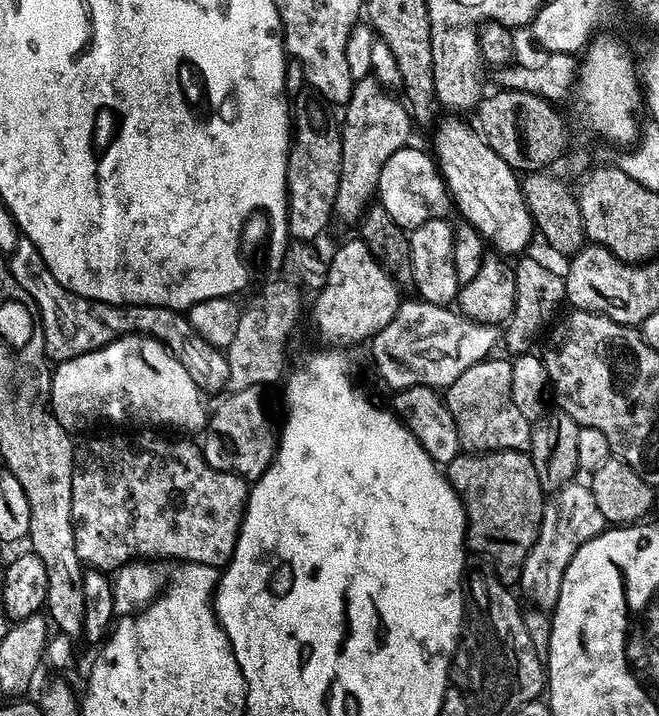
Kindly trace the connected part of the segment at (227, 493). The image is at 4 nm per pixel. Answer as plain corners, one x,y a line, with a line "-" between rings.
104,436
101,440
88,440
83,445
82,443
76,449
76,461
74,462
74,478
72,479
72,525
74,526
74,542
78,550
78,558
89,569
99,570
105,574
112,574
117,569
123,567
124,564
129,564
132,561
139,561
141,558
159,558
161,561
169,562
168,560
180,560
179,562
187,562
189,564
205,564
217,570
223,569
231,560
236,543
240,537
240,527
244,521
244,511
248,505
248,490
249,481
243,480
242,477
237,476
235,472
223,472
222,470
214,470
214,466
210,466
204,461
204,453
199,443
191,444
188,440
163,440
160,436

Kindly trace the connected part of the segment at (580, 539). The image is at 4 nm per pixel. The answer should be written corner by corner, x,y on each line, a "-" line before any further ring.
571,482
551,493
544,505
544,517
538,530
538,538
520,567
518,588
524,591
531,607
536,610
551,610
556,607
558,594
562,590
562,574
566,574
566,566
570,566
570,558
590,538
599,536
605,531
606,522
602,518
602,510
598,510
598,502
594,502
594,494
587,483

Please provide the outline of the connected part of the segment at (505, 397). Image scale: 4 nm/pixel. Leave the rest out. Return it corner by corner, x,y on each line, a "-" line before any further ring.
506,359
480,360
446,388
448,408
455,414
461,449
469,453
498,450
525,451
531,442
533,425
512,397
512,366

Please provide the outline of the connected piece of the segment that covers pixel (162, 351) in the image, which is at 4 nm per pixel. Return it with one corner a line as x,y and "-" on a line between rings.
133,334
123,336
93,352
78,358
59,361
52,374
52,411
64,418
69,431
77,431
86,424
148,424
168,426
199,433
207,427
208,409
202,402
202,392
190,378
178,358
167,346
152,336

